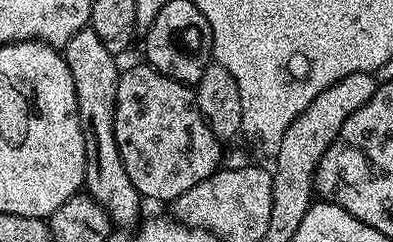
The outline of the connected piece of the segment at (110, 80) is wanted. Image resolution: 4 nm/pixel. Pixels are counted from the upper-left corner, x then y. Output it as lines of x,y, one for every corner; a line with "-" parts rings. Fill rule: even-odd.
90,27
77,31
73,39
69,39
69,43
62,46
61,52
73,75
73,87
77,91
77,111
81,119
81,135
85,135
85,191
90,197
97,199
101,207
105,207
116,226
134,226
140,220
141,198
137,187
133,187
133,182
129,180
125,163
121,163
121,151
117,151
115,100
121,69
120,66
115,66
116,54
108,51
105,43
97,39
97,31

